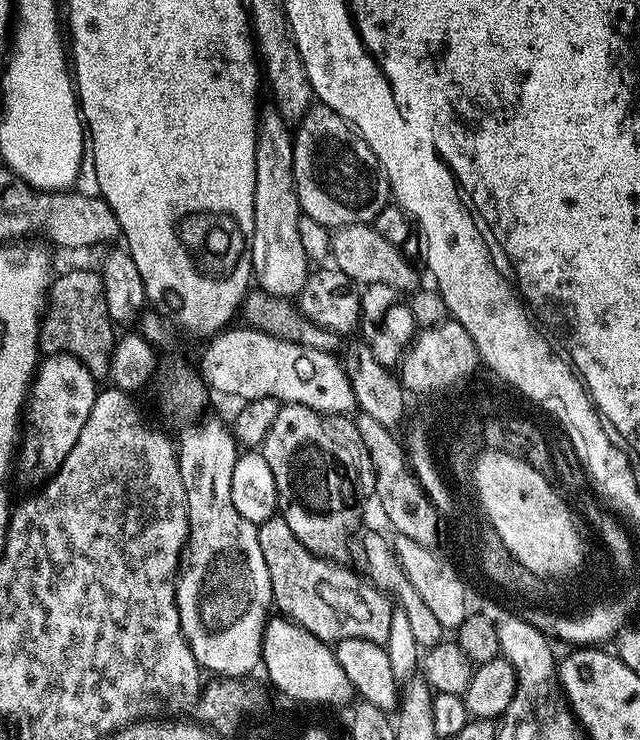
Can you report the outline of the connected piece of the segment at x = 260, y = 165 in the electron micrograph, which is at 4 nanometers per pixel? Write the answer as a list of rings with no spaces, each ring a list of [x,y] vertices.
[[[275,107],[259,113],[256,121],[256,149],[254,150],[254,234],[252,235],[252,274],[255,283],[261,289],[275,296],[299,297],[302,286],[310,271],[310,261],[298,235],[298,218],[302,215],[298,194],[294,186],[294,150],[292,149],[293,133],[290,125],[276,113]]]

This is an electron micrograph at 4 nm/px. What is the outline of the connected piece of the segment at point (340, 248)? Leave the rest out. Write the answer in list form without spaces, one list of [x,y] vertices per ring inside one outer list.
[[[351,224],[332,232],[331,263],[360,286],[394,286],[394,290],[401,294],[411,294],[421,287],[422,280],[415,266],[400,252],[403,251],[397,245],[386,242],[372,224]]]

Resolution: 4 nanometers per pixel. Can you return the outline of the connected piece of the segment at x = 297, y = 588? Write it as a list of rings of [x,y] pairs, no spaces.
[[[278,514],[259,524],[258,546],[262,546],[262,558],[266,558],[266,570],[270,570],[272,599],[279,615],[310,630],[310,634],[325,642],[366,638],[375,644],[386,644],[390,638],[394,604],[379,588],[364,578],[356,584],[360,596],[354,589],[347,588],[344,584],[354,583],[355,574],[343,568],[343,563],[316,556],[302,546],[302,542],[294,538],[294,530],[290,530]]]

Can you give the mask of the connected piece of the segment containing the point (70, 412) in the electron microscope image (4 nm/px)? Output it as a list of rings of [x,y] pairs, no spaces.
[[[70,354],[45,355],[37,363],[32,386],[28,389],[26,427],[14,464],[15,479],[40,486],[60,469],[62,462],[66,462],[66,454],[74,450],[74,442],[78,442],[78,434],[82,434],[82,426],[86,426],[90,410],[94,410],[97,391],[98,382],[90,370],[86,370],[86,366]]]

